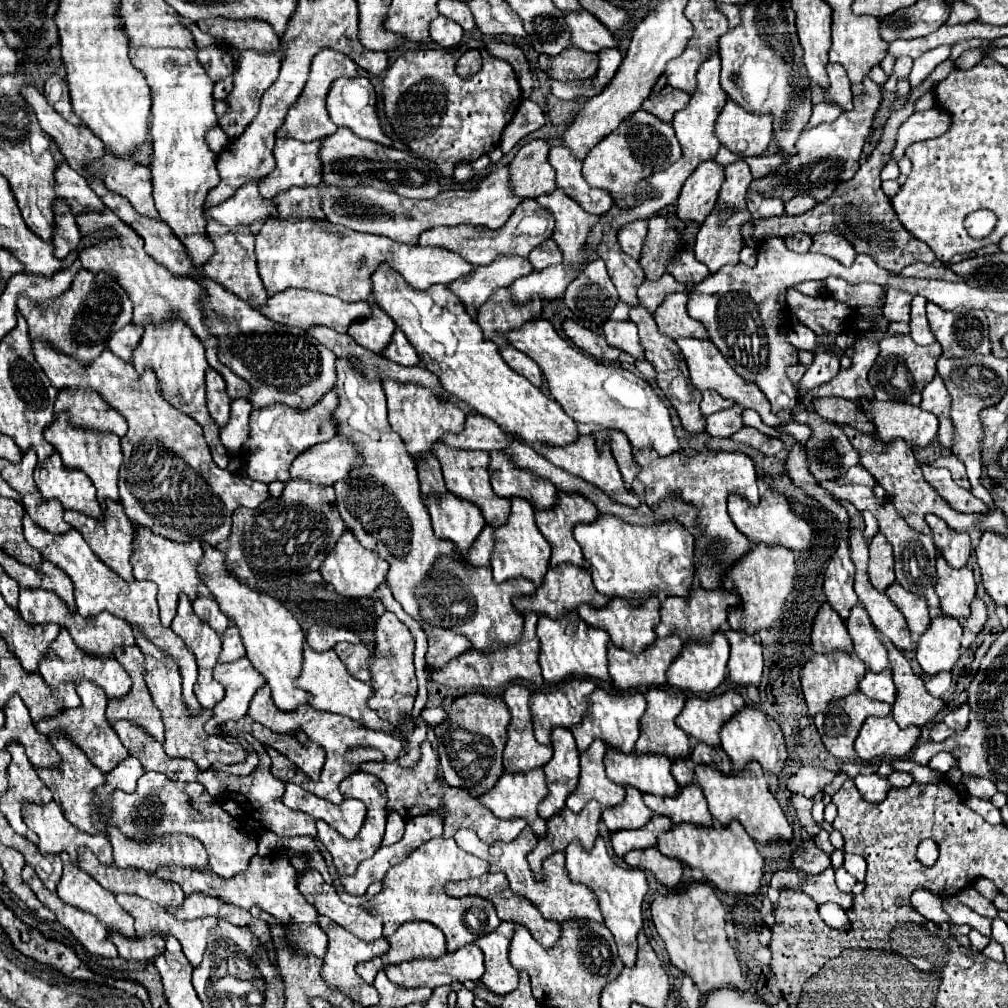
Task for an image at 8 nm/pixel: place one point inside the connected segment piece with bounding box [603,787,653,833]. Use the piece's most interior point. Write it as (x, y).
(633, 814)

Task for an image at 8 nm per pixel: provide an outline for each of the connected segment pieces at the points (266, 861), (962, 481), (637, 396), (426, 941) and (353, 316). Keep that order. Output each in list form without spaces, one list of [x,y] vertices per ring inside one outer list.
[[[275,851],[275,853],[267,855],[267,857],[255,855],[251,859],[249,869],[237,873],[231,879],[221,879],[213,871],[195,871],[195,869],[179,869],[179,867],[177,869],[163,867],[163,869],[157,869],[155,875],[159,879],[163,879],[163,881],[177,883],[183,889],[185,895],[207,893],[211,897],[219,897],[221,901],[227,901],[227,903],[231,903],[235,907],[241,907],[241,909],[251,909],[253,905],[257,905],[263,911],[271,913],[281,923],[281,927],[285,929],[285,943],[291,949],[295,949],[295,953],[299,953],[299,955],[315,955],[319,959],[325,957],[327,935],[317,923],[319,913],[317,913],[315,905],[305,901],[305,897],[299,893],[299,889],[297,889],[299,873],[287,861],[287,855],[283,851]]]
[[[951,455],[951,457],[941,457],[941,459],[935,459],[933,463],[931,463],[933,467],[947,467],[949,471],[951,471],[951,475],[953,475],[953,479],[959,483],[959,485],[963,485],[965,489],[969,489],[969,481],[967,481],[967,473],[965,473],[965,465],[955,457],[955,455]]]
[[[543,317],[531,325],[523,325],[523,329],[511,331],[509,341],[541,367],[551,395],[575,423],[593,423],[621,431],[629,437],[635,449],[655,449],[659,457],[683,451],[677,435],[673,433],[667,405],[641,377],[627,369],[593,361],[569,341],[561,339],[553,325]]]
[[[409,921],[403,923],[389,939],[391,949],[369,963],[359,963],[357,973],[361,979],[369,985],[373,985],[375,973],[379,969],[385,969],[387,965],[397,965],[401,961],[413,961],[413,959],[439,959],[447,953],[445,949],[445,937],[443,933],[425,921]]]
[[[287,289],[283,293],[269,297],[267,305],[259,307],[259,311],[265,317],[269,317],[277,323],[283,323],[283,325],[293,325],[293,327],[301,327],[301,329],[307,329],[311,325],[329,325],[329,327],[337,329],[339,333],[347,333],[351,323],[361,321],[373,313],[373,305],[369,301],[347,303],[347,301],[341,301],[339,297],[331,297],[325,293],[307,291],[307,289]]]

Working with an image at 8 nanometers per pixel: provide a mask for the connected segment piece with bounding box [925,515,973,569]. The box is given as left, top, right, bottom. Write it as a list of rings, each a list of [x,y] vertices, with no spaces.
[[[927,515],[925,521],[931,527],[935,545],[939,549],[939,553],[943,555],[943,559],[951,565],[951,567],[965,567],[967,559],[971,555],[971,537],[967,533],[955,533],[953,529],[947,527],[947,523],[943,519],[939,519],[937,515]]]

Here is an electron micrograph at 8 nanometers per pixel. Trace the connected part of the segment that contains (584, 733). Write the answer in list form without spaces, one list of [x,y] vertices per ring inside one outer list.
[[[597,689],[591,695],[591,709],[587,711],[587,719],[581,721],[581,725],[575,725],[571,729],[575,741],[577,741],[577,749],[579,753],[587,751],[589,745],[595,739],[601,739],[607,747],[617,749],[625,755],[635,751],[635,741],[639,739],[639,721],[643,717],[647,709],[647,701],[643,697],[643,693],[635,693],[635,695],[609,695],[603,689]]]

